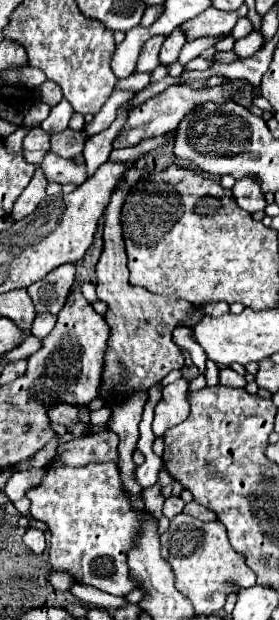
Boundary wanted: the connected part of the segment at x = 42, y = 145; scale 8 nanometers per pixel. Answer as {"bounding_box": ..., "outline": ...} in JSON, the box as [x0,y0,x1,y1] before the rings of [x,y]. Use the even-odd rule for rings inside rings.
{"bounding_box":[23,128,49,150],"outline":[[[31,128],[23,140],[25,150],[49,150],[49,134],[43,128]]]}

